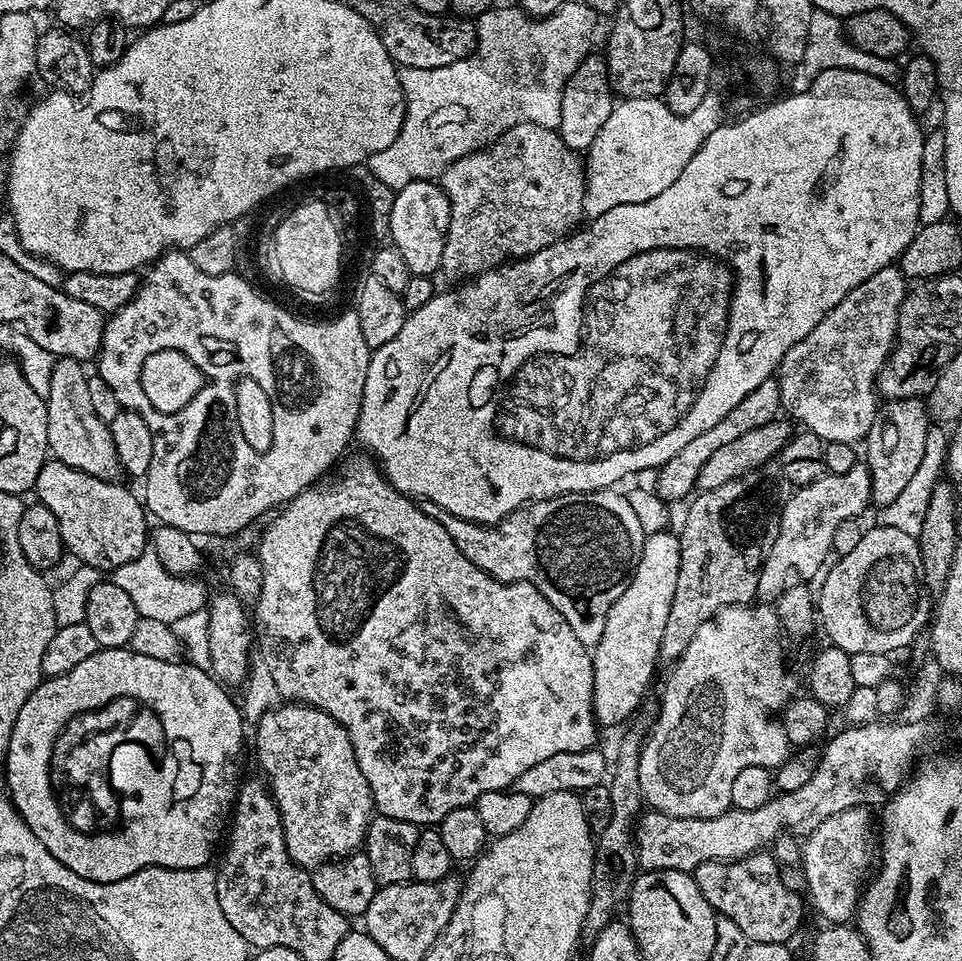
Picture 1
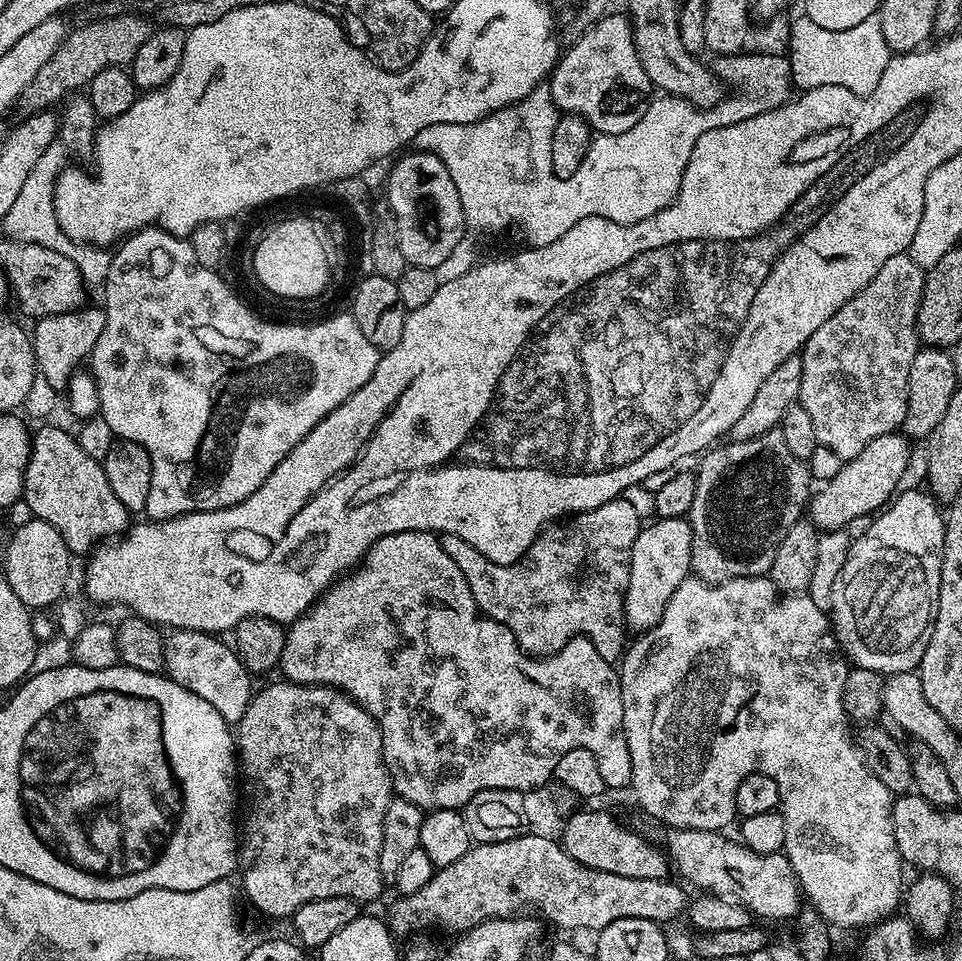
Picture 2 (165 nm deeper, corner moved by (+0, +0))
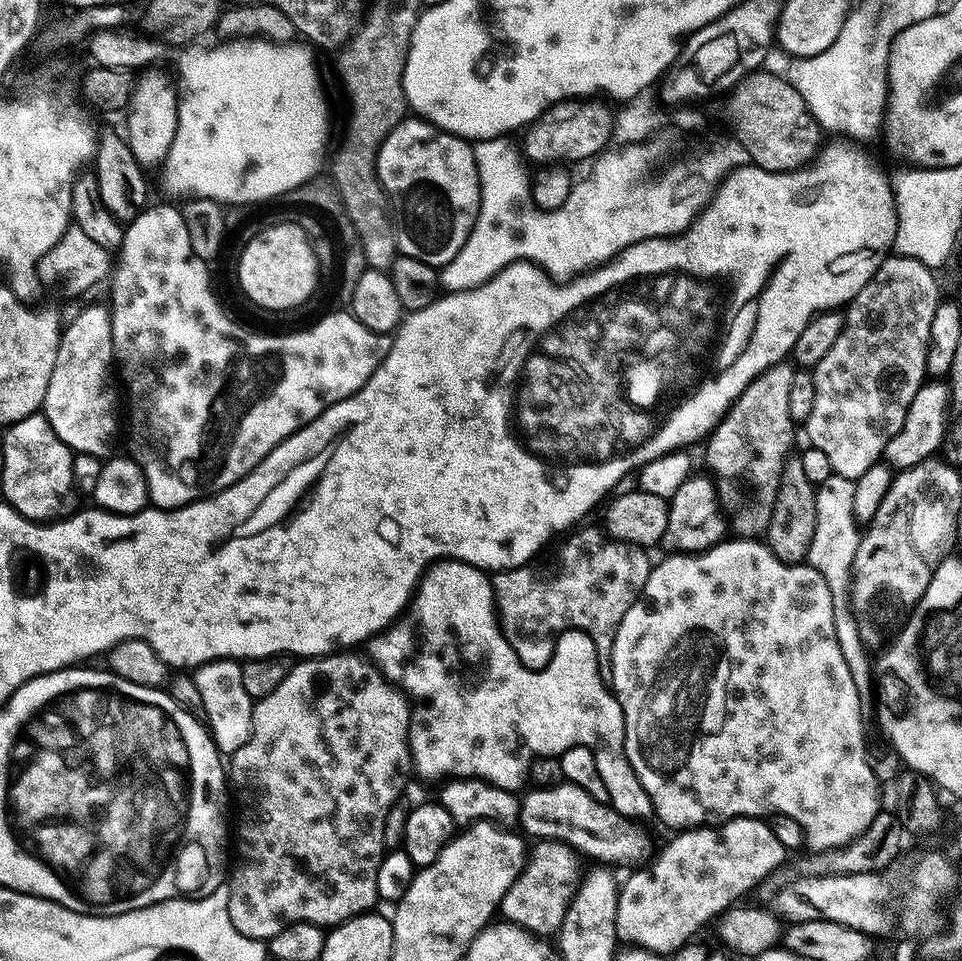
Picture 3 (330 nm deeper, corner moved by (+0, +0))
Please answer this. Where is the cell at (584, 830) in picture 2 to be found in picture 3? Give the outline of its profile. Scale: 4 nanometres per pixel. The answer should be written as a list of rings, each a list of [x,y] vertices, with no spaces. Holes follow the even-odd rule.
[[[540,838],[533,844],[536,845],[533,848],[531,845],[520,877],[516,879],[514,886],[510,886],[510,890],[506,890],[498,912],[507,923],[517,924],[528,932],[548,938],[559,929],[567,908],[580,888],[582,860],[576,849],[562,840]]]

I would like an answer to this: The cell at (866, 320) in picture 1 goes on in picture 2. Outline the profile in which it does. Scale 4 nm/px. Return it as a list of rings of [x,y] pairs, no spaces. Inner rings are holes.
[[[908,255],[895,256],[874,274],[874,278],[850,298],[810,338],[802,351],[802,390],[798,403],[814,421],[816,443],[830,446],[843,460],[853,460],[874,438],[897,431],[906,418],[910,362],[918,351],[916,334],[916,307],[924,289],[925,269],[920,268]]]

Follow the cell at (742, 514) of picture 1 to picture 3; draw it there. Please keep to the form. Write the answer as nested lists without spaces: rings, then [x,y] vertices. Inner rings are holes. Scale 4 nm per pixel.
[[[781,362],[758,374],[758,378],[754,378],[754,382],[750,382],[750,386],[742,390],[740,397],[732,403],[732,407],[720,419],[720,423],[706,440],[708,449],[705,450],[704,456],[708,459],[707,471],[716,487],[719,508],[726,517],[727,527],[740,528],[739,535],[744,538],[760,538],[767,533],[782,482],[784,463],[794,452],[792,448],[794,421],[790,418],[790,378],[793,371],[791,363]]]

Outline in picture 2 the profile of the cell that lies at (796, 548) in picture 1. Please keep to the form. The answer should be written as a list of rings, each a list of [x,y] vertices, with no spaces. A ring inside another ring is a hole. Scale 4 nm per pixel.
[[[899,431],[874,438],[874,442],[870,442],[862,454],[853,460],[845,460],[842,470],[826,481],[820,493],[817,491],[811,497],[812,523],[824,532],[834,532],[842,530],[854,518],[879,513],[897,495],[899,480],[906,471],[911,452],[909,441]]]

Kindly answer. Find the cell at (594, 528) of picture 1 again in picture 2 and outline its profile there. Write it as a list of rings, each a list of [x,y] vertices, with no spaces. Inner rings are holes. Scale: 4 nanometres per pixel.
[[[617,498],[563,522],[549,524],[536,535],[528,553],[513,564],[490,562],[490,558],[474,550],[470,542],[462,542],[462,538],[454,534],[441,535],[439,542],[454,566],[462,570],[462,578],[466,578],[466,586],[470,586],[470,594],[480,611],[494,622],[509,628],[522,652],[537,658],[553,656],[573,636],[586,636],[598,654],[602,654],[606,662],[615,665],[626,651],[624,595],[630,582],[634,538],[638,538],[641,527],[642,519],[634,512],[634,507],[624,499]]]

